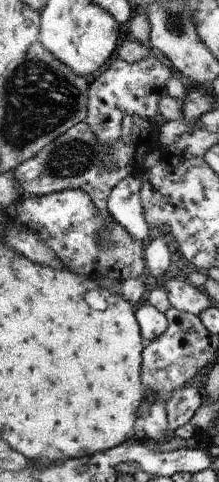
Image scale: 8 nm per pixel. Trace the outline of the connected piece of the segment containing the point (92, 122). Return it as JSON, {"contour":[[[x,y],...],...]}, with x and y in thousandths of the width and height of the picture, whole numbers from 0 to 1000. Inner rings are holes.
{"contour":[[[685,106],[667,120],[584,131],[530,116],[493,141],[429,160],[416,178],[411,224],[388,251],[438,276],[466,299],[511,303],[557,282],[557,255],[575,239],[621,239],[689,247],[721,234],[721,212],[758,199],[758,170],[799,151],[744,118],[712,106]]]}

